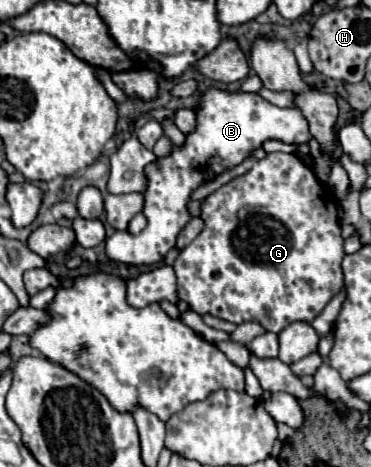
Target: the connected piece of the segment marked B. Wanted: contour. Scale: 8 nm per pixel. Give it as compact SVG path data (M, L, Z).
M207 90L201 98L201 108L197 110L197 128L185 138L183 148L173 148L171 156L159 158L155 166L147 166L147 192L143 214L147 216L147 226L139 234L115 232L105 240L105 252L111 260L143 266L159 264L165 254L175 246L177 234L189 222L187 202L191 190L213 180L221 172L243 162L251 150L261 148L269 138L277 138L289 144L309 142L311 134L307 130L307 120L299 108L279 108L265 102L259 94L237 94L223 90Z

